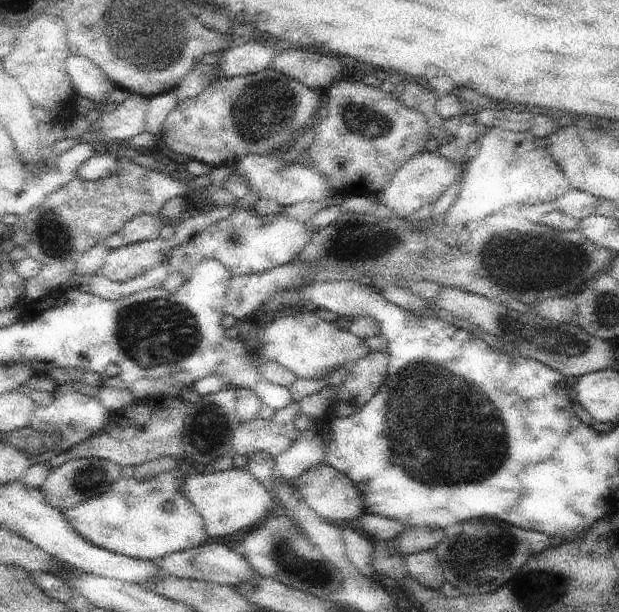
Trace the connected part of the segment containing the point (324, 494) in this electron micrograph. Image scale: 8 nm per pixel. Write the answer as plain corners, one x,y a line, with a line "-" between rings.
324,462
321,466
313,467
296,480
300,495
309,508
314,510
321,518
329,524
348,524
361,519
365,512
363,495
355,483
342,472
336,470

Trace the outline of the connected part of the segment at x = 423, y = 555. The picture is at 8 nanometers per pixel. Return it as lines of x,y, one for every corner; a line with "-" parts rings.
424,550
406,558
407,570
423,586
439,590
446,582
435,550

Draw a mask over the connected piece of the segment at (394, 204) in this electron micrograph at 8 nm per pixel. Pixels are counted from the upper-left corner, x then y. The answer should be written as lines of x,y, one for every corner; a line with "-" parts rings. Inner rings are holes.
425,151
412,158
409,162
406,162
404,167
401,167
393,175
390,183
383,188
377,198
381,199
386,208
394,210
396,218
406,219
406,216
410,217
410,214
414,214
423,206
434,205
452,184
461,183
465,174
464,168
467,160
462,163
454,163
440,156
437,151

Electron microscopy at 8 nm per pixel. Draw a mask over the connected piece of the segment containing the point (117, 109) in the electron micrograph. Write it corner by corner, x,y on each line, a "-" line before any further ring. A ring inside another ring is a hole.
132,93
130,99
121,105
105,105
100,110
100,130
104,130
104,134
112,134
112,138
120,138
124,144
124,138
130,139
146,131
149,103
147,97

